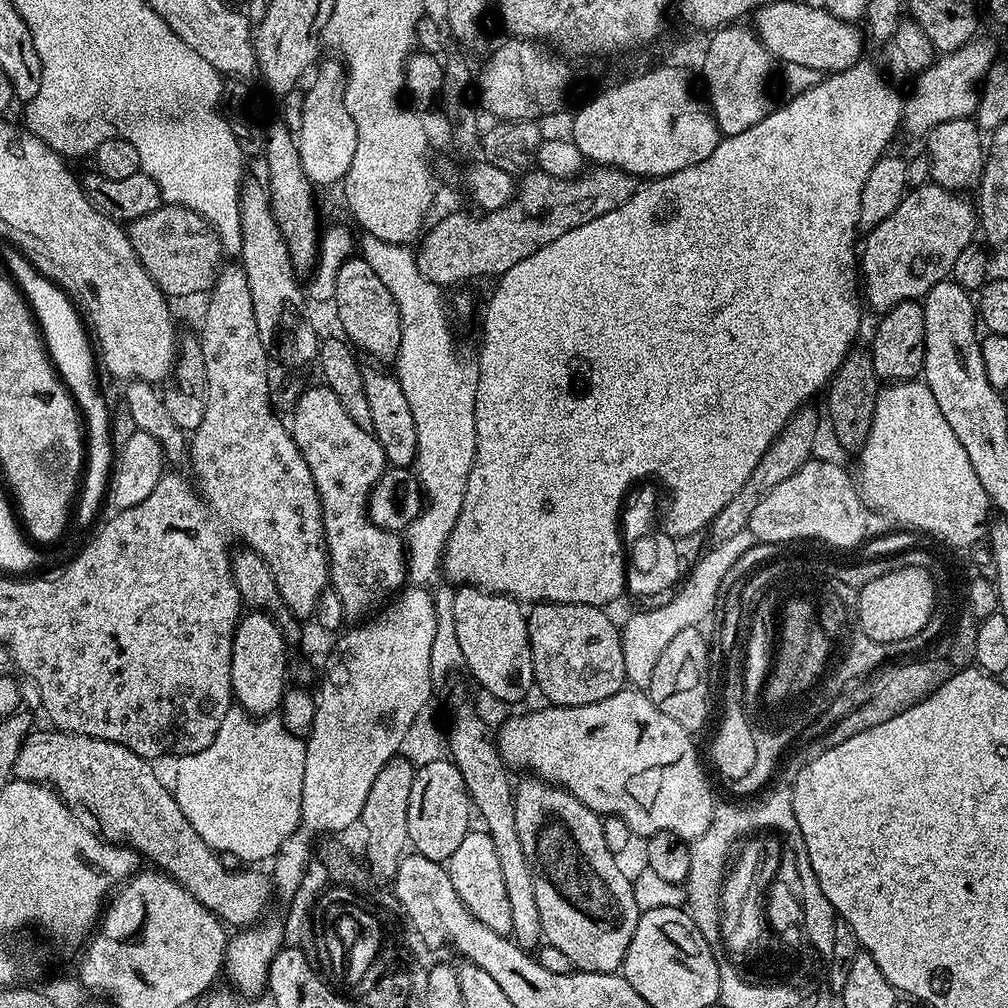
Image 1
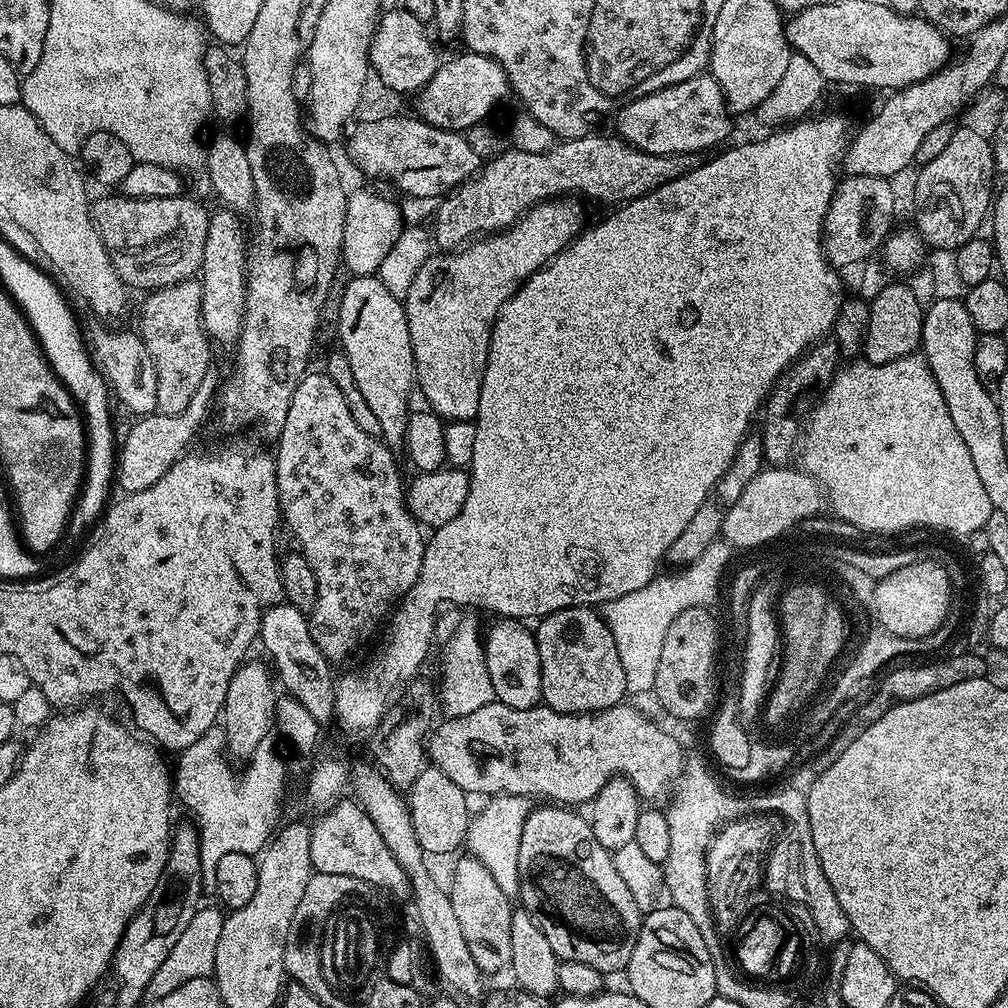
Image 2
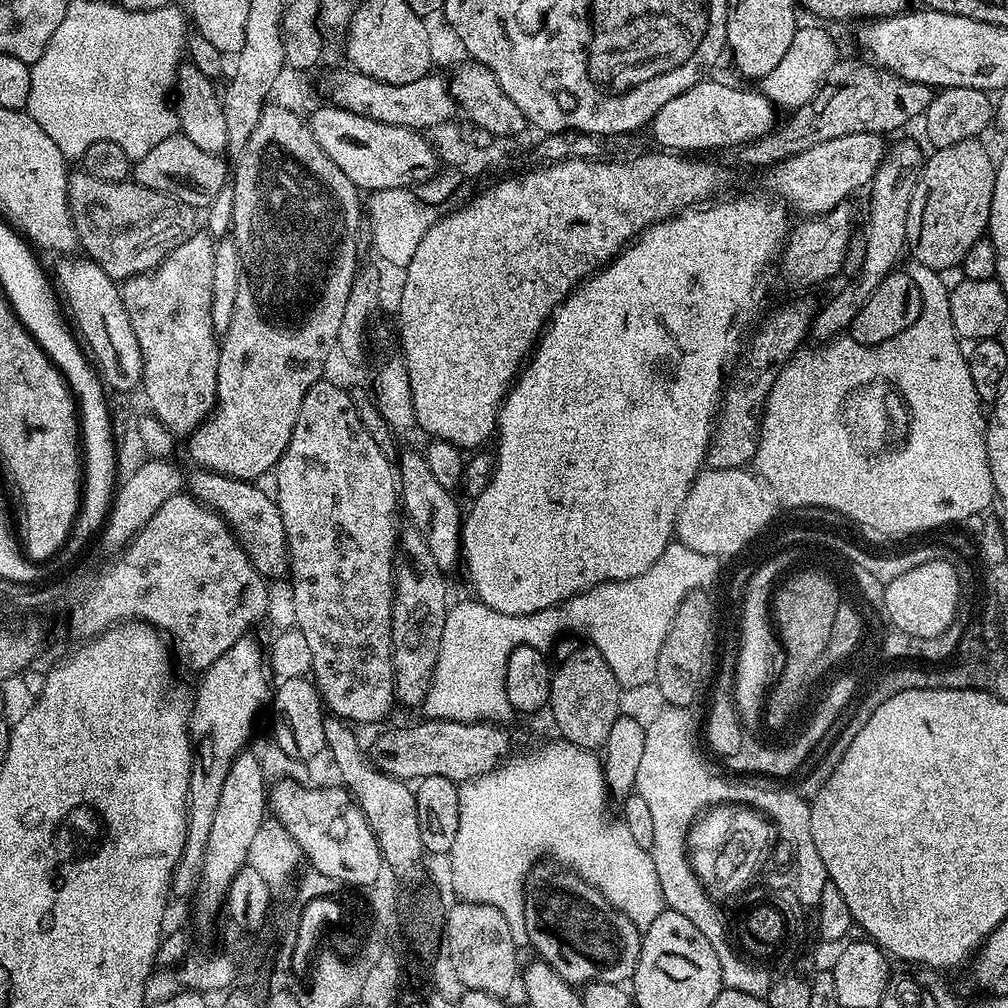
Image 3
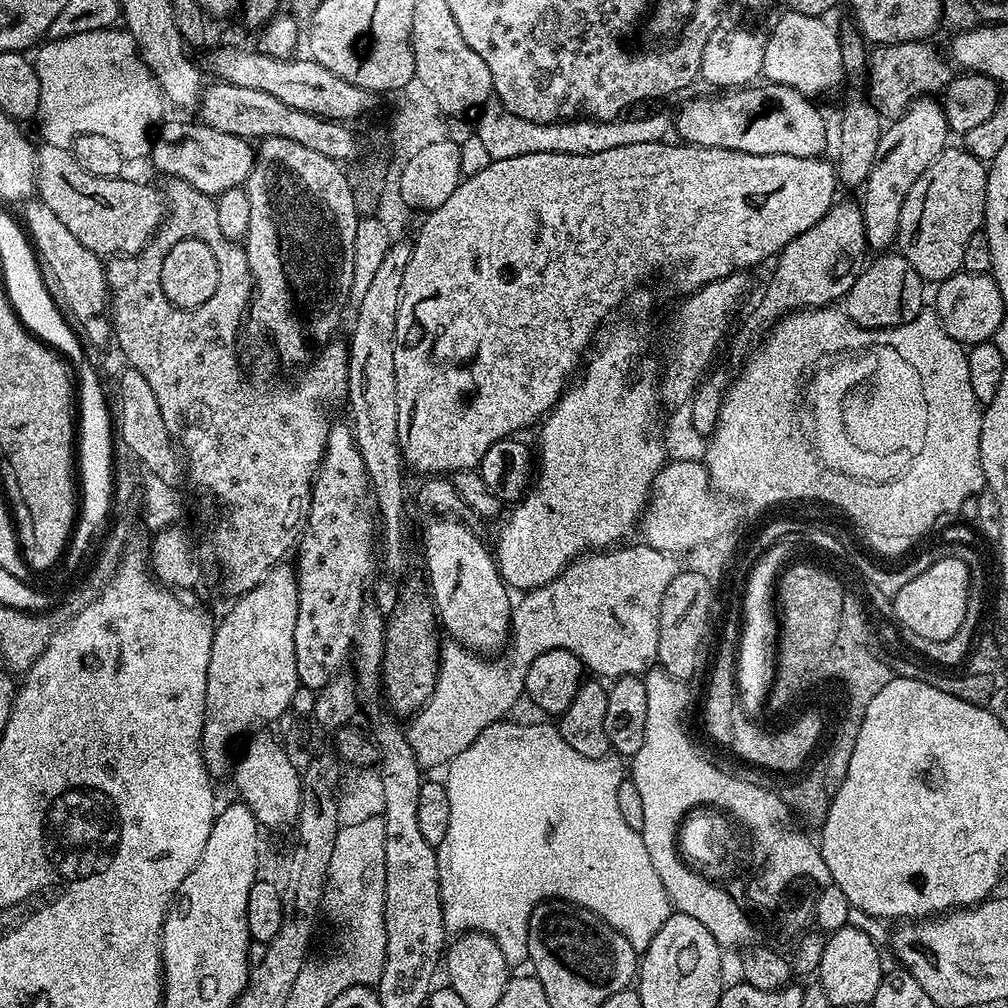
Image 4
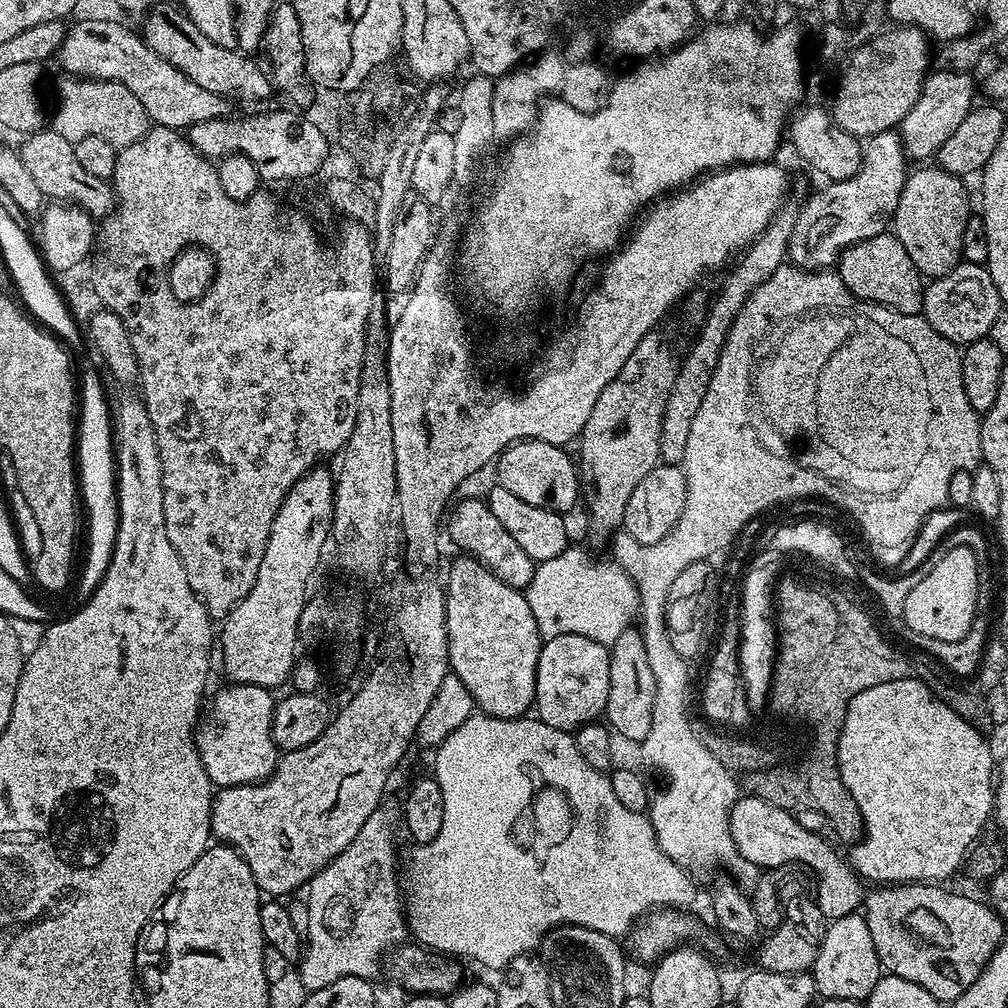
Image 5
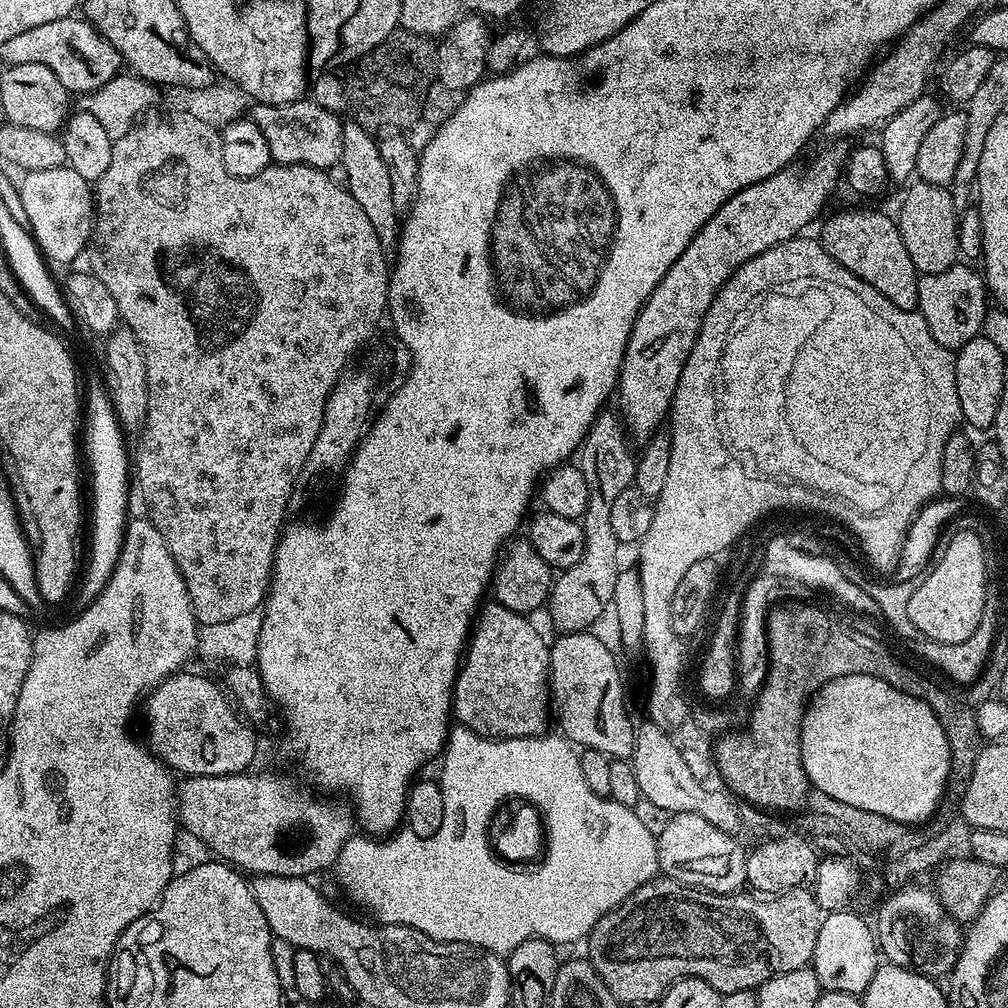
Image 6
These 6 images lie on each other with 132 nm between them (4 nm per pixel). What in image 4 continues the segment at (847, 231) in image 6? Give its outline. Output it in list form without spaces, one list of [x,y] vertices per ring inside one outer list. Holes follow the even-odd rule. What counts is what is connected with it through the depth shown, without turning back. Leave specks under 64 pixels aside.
[[[880,254],[876,261],[869,263],[861,272],[860,277],[854,282],[854,286],[850,286],[850,290],[844,295],[842,307],[844,312],[857,323],[858,326],[864,328],[896,328],[900,324],[910,322],[914,318],[918,318],[918,314],[925,311],[924,304],[924,288],[925,281],[921,280],[918,270],[914,270],[914,266],[910,266],[910,262],[906,262],[906,258],[899,254]]]

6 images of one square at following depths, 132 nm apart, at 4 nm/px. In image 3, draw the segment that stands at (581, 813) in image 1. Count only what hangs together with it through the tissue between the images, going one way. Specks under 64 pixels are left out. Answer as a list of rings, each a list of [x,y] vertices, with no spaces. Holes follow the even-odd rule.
[[[540,862],[529,872],[524,883],[524,917],[528,944],[539,959],[547,962],[568,984],[583,986],[594,982],[624,984],[631,981],[640,957],[641,929],[626,918],[600,893],[575,872],[552,862]]]

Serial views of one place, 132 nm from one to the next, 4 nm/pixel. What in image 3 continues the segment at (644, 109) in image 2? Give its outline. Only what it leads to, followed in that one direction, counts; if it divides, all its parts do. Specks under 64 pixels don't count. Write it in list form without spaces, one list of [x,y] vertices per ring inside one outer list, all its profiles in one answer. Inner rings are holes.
[[[705,78],[690,86],[678,98],[670,98],[652,119],[650,133],[659,147],[676,154],[704,154],[707,148],[731,150],[762,138],[778,124],[777,109],[758,90],[743,92],[720,80]]]

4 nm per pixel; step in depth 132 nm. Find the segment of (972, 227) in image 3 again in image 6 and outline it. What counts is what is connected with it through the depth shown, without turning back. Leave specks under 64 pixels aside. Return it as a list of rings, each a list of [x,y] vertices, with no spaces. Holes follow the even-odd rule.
[[[912,182],[907,185],[907,188],[908,193],[900,204],[898,223],[902,242],[906,242],[906,251],[910,253],[910,262],[914,262],[916,271],[925,276],[942,274],[942,270],[957,263],[960,256],[958,246],[960,222],[958,210],[954,206],[954,198],[945,186]]]

